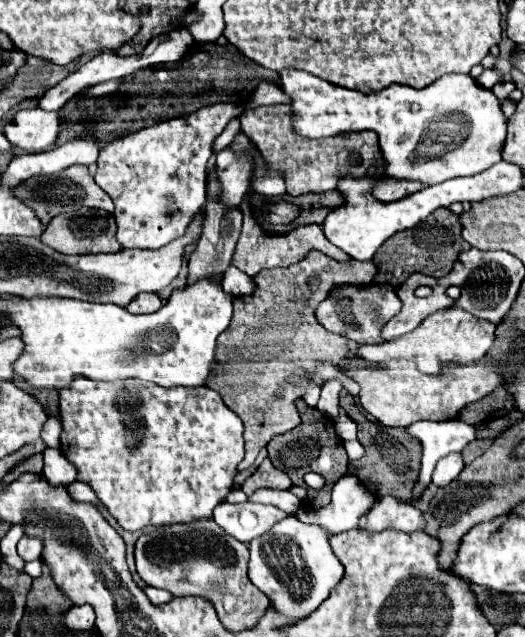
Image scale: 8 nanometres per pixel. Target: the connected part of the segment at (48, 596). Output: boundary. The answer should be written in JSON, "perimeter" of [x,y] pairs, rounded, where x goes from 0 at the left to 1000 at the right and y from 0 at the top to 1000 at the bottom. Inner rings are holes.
{"perimeter":[[[82,889],[78,907],[63,911],[59,929],[51,936],[55,954],[90,954],[93,961],[120,961],[135,954],[135,942],[124,942],[124,936],[105,923],[105,914],[97,911],[97,901],[90,898],[90,889]]]}

